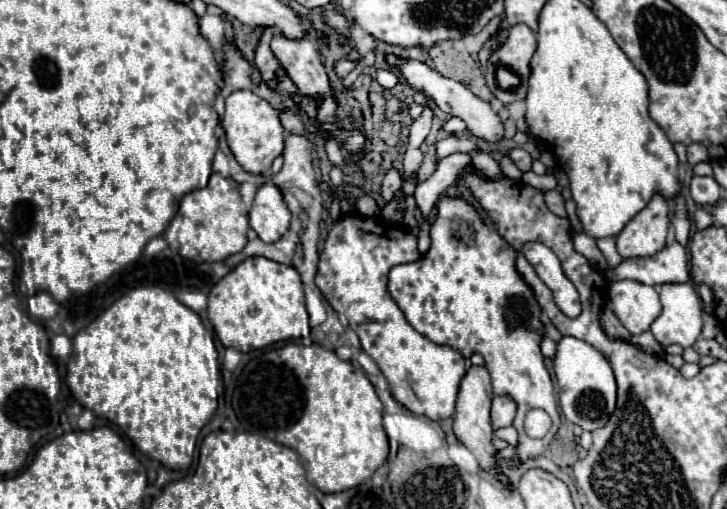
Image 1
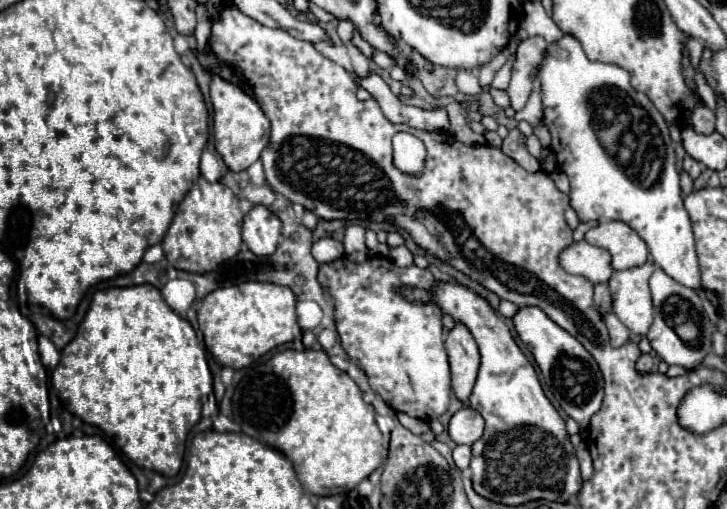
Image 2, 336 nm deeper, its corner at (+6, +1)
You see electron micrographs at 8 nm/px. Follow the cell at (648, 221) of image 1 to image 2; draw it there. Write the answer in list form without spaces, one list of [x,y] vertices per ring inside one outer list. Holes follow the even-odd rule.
[[[602,222],[596,228],[586,232],[586,242],[604,248],[612,254],[612,268],[626,270],[634,266],[642,266],[648,258],[646,242],[632,232],[624,222]]]

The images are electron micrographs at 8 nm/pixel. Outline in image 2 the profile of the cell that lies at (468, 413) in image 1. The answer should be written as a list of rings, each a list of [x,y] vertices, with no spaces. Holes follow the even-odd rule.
[[[456,324],[446,336],[446,352],[452,370],[452,392],[460,402],[468,402],[480,368],[478,346],[464,324]]]

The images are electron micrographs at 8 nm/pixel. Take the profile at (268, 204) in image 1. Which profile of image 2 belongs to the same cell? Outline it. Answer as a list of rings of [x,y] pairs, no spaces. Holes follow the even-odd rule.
[[[254,206],[244,216],[242,240],[256,256],[270,256],[280,240],[280,218],[266,206]]]

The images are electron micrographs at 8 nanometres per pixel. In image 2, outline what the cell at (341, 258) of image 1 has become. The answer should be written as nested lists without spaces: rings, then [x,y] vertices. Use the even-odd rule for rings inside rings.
[[[342,256],[334,262],[320,264],[318,282],[334,300],[334,318],[336,330],[340,334],[340,344],[350,356],[350,360],[362,368],[368,376],[372,390],[396,412],[404,412],[408,416],[420,420],[436,420],[448,410],[450,402],[450,366],[448,354],[444,348],[444,328],[442,328],[442,312],[436,304],[412,304],[406,302],[396,288],[398,286],[418,286],[424,290],[432,288],[432,274],[428,268],[408,266],[400,268],[386,256],[370,256],[366,262],[352,262],[348,256]]]

